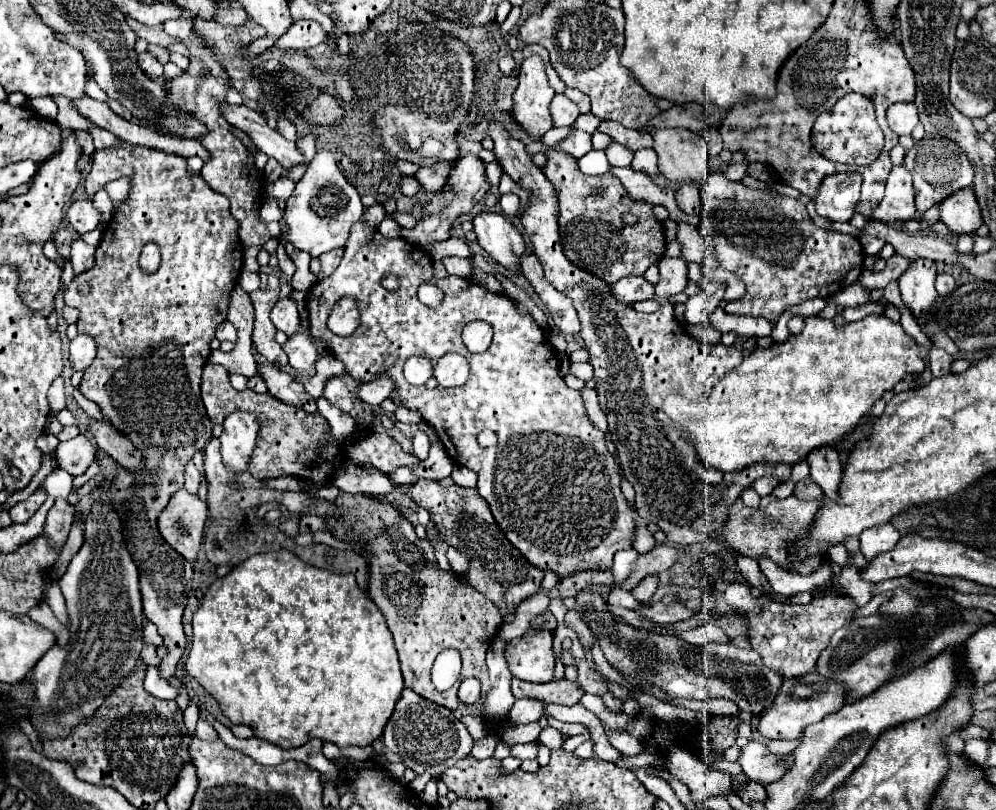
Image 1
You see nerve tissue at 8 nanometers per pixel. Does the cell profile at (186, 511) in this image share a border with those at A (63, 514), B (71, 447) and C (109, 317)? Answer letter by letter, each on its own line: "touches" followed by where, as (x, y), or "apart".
A: apart
B: apart
C: touches (162, 535)

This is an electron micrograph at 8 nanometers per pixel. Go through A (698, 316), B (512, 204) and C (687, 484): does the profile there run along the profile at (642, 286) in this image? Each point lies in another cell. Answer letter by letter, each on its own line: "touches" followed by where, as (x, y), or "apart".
A: apart
B: apart
C: touches (618, 298)

